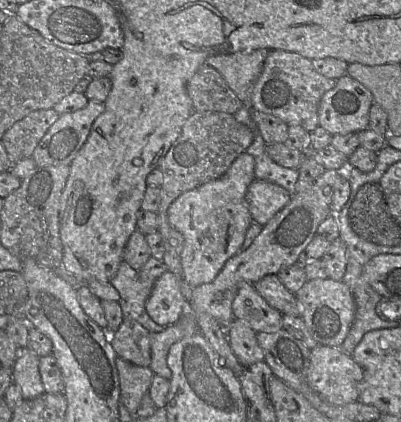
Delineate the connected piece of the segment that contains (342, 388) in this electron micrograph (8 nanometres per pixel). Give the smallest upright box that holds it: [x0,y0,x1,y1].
[307,345,362,404]

